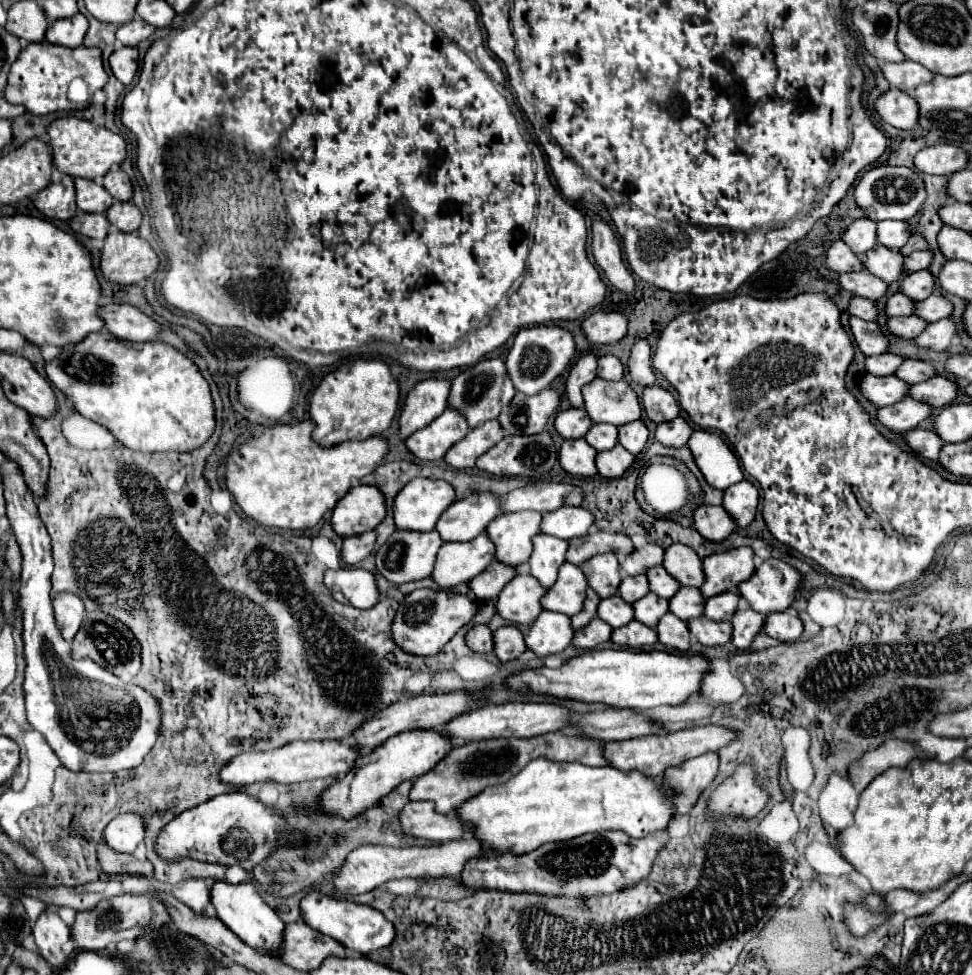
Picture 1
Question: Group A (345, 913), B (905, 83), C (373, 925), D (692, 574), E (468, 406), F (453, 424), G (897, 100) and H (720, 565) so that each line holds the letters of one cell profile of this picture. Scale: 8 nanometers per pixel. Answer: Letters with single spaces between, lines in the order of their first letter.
A C
B
D
E
F
G
H

